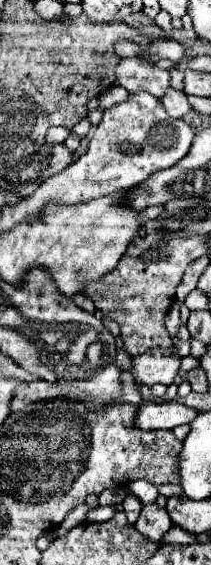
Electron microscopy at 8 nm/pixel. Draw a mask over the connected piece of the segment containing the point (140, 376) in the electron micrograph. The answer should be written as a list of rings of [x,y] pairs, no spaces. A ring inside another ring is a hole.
[[[159,349],[143,353],[133,357],[131,363],[131,375],[135,385],[155,385],[155,383],[163,383],[163,385],[171,385],[177,377],[179,371],[179,363],[181,357],[177,353],[173,353],[171,357],[161,357]]]

